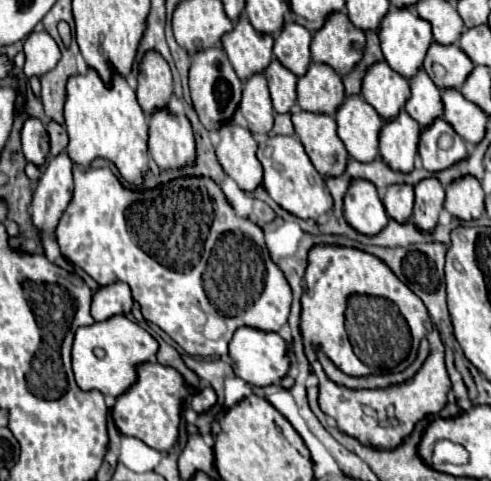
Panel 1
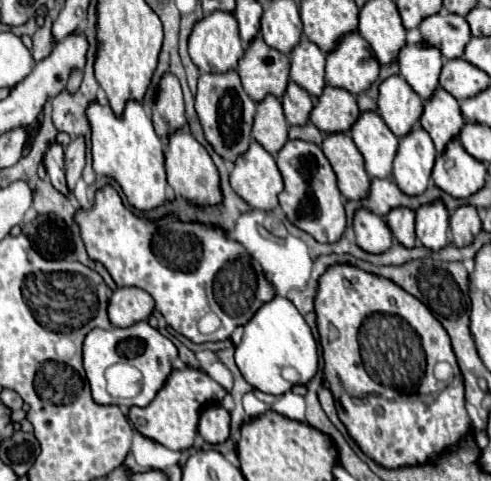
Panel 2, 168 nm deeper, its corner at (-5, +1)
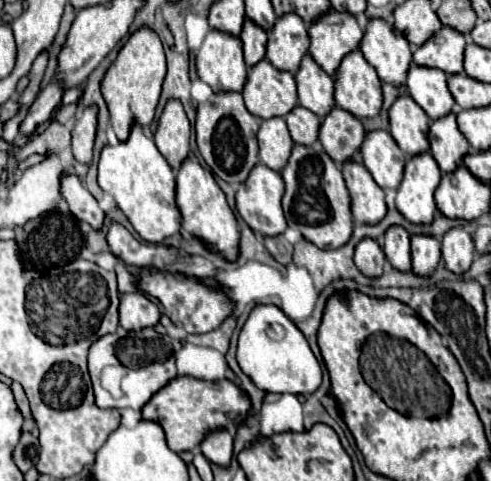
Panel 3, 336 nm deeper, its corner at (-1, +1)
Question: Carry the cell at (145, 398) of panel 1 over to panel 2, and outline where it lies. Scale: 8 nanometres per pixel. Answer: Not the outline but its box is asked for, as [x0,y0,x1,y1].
[127,367,227,451]

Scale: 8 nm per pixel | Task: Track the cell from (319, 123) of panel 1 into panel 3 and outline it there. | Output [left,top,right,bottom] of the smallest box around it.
[341,161,387,225]

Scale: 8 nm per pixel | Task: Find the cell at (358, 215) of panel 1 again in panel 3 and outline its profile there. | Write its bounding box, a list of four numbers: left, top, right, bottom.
[355,239,385,277]

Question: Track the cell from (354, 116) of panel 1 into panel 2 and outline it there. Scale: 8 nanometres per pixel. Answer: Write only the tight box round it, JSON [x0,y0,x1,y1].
[349,111,399,177]

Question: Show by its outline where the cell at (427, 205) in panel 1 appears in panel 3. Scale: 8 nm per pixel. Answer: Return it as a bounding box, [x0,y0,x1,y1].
[411,235,441,277]

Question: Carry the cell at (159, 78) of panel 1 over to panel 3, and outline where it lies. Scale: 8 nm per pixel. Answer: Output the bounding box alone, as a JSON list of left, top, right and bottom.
[155,101,189,171]

